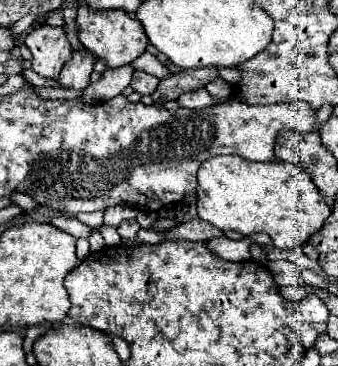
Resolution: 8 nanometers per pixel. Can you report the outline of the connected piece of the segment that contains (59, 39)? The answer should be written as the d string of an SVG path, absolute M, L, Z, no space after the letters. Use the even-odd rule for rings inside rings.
M43 24L27 34L25 44L33 54L31 58L33 70L43 78L57 78L63 64L73 54L67 32L61 26Z

